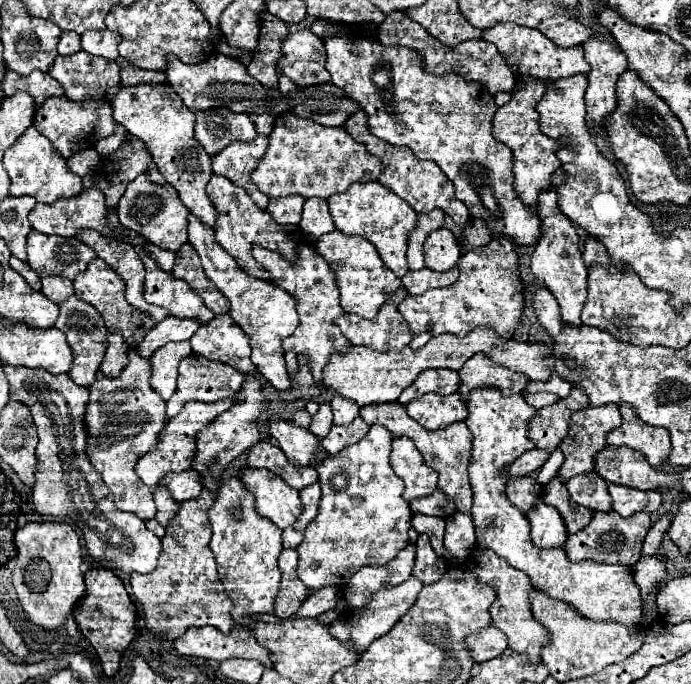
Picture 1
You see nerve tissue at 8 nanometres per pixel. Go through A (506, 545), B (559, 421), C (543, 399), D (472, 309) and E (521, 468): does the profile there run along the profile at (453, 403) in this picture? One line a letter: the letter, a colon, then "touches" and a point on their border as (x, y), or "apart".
A: touches (467, 411)
B: apart
C: apart
D: apart
E: apart

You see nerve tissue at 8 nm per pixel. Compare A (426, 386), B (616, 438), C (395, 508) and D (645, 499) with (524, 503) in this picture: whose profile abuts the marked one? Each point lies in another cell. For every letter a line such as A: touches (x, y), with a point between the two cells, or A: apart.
A: apart
B: apart
C: apart
D: apart

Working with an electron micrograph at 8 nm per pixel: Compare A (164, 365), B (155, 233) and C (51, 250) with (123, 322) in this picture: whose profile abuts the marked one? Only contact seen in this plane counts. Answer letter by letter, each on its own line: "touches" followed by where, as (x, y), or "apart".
A: apart
B: apart
C: touches (85, 268)

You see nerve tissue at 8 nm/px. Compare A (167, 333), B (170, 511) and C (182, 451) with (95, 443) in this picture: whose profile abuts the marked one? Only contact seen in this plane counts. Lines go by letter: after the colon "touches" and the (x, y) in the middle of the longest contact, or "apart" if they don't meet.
A: touches (141, 353)
B: touches (154, 503)
C: touches (147, 453)

